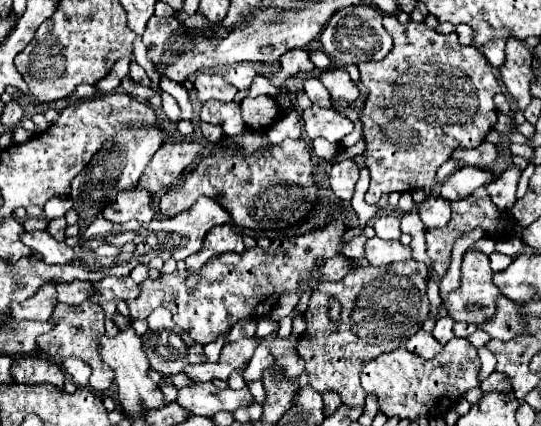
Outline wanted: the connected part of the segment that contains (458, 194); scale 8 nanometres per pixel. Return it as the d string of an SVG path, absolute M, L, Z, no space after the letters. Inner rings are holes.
M461 167L453 175L447 177L447 181L441 185L439 195L445 201L461 201L469 195L473 195L475 189L481 185L487 185L493 179L493 173L489 169L479 169L479 167Z

